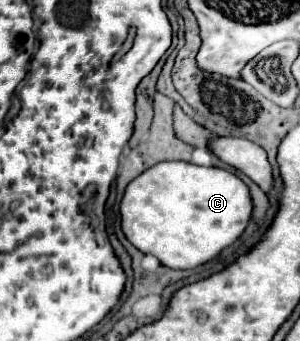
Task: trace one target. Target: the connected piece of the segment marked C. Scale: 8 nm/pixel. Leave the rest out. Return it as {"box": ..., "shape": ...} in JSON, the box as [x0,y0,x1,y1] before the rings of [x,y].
{"box":[121,163,251,269],"shape":[[[159,163],[135,177],[121,199],[121,229],[141,253],[155,255],[165,267],[193,269],[217,257],[251,219],[249,187],[233,173],[193,163]]]}

